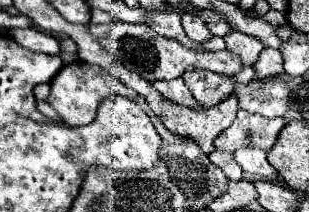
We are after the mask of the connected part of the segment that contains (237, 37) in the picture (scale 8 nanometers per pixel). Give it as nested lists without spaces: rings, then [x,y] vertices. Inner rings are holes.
[[[237,30],[229,32],[227,36],[223,36],[223,40],[227,44],[225,50],[237,54],[241,58],[243,66],[253,66],[257,62],[257,58],[259,58],[261,50],[263,50],[263,44],[257,38],[247,36],[247,34],[241,34]]]

